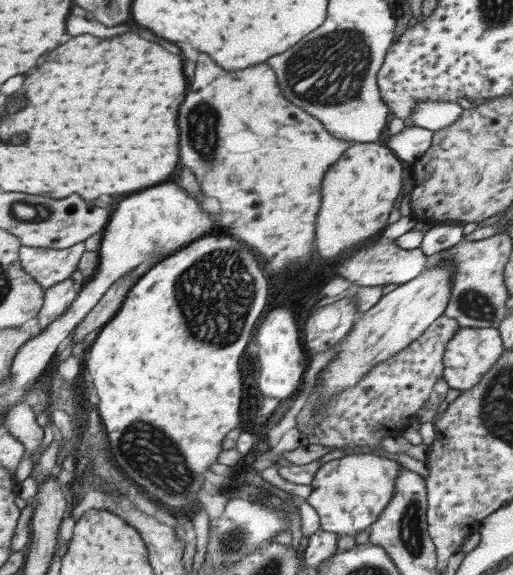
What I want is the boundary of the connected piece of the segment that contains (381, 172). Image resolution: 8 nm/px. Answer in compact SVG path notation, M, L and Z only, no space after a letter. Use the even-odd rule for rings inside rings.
M378 141L353 143L327 170L323 179L314 244L321 258L339 262L349 250L388 226L395 200L403 188L403 164L387 145Z

